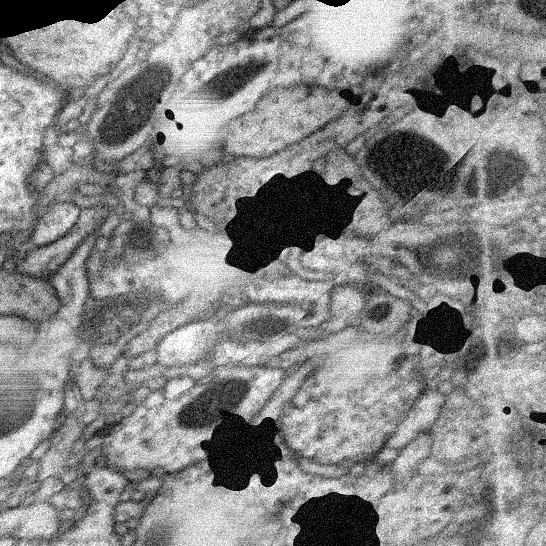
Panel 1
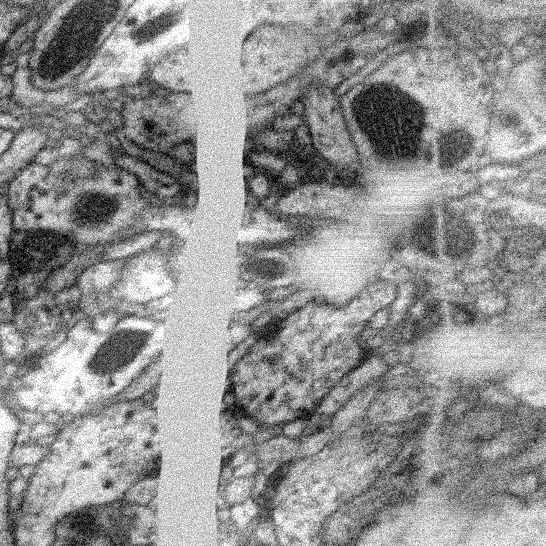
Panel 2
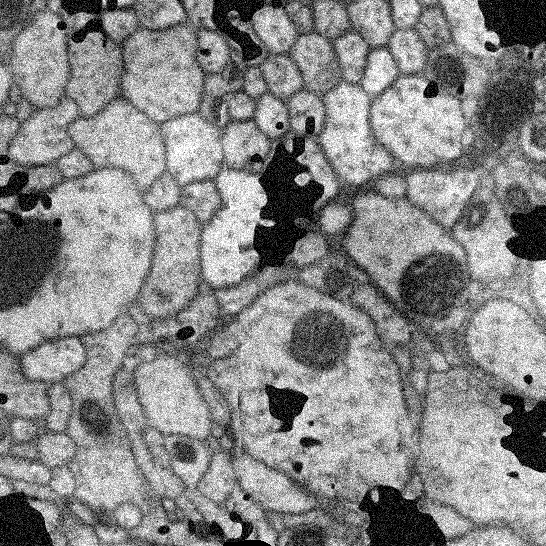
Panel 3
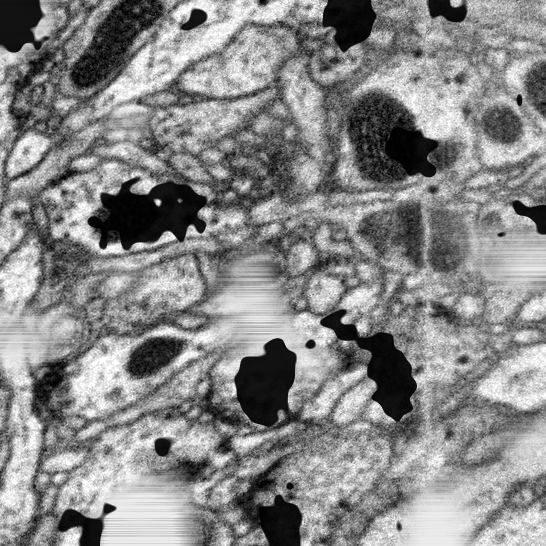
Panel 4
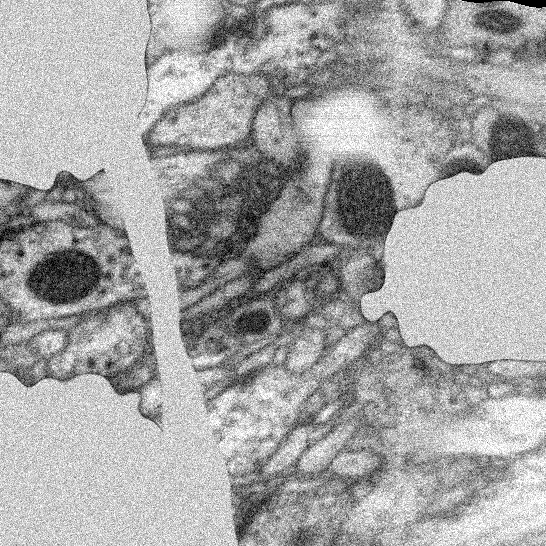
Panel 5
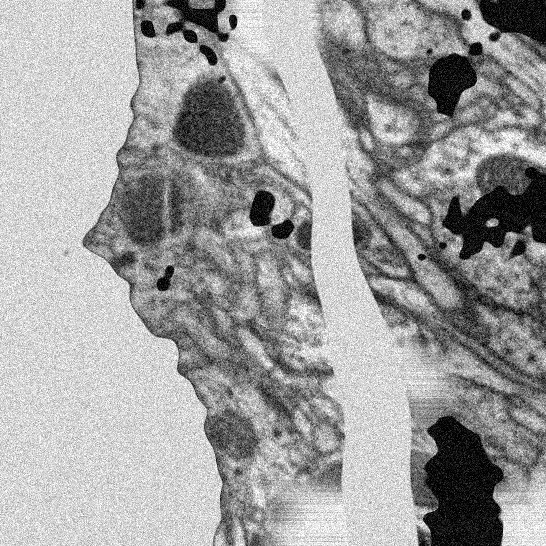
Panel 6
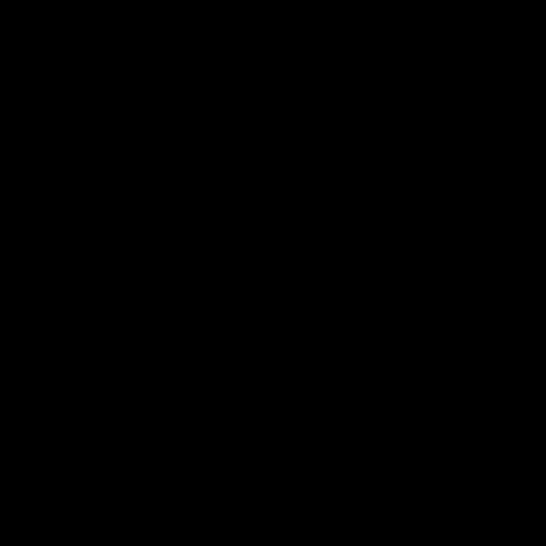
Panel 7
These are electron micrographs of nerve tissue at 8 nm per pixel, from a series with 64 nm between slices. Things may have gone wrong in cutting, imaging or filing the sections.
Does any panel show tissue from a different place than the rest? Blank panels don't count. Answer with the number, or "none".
3

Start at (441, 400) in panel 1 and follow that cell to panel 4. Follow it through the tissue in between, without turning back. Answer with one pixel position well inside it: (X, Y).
(343, 382)

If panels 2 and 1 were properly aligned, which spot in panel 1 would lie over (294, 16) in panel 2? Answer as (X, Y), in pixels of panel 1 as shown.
(308, 72)

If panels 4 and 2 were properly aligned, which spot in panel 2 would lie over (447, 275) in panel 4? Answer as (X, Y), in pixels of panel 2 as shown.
(465, 271)

